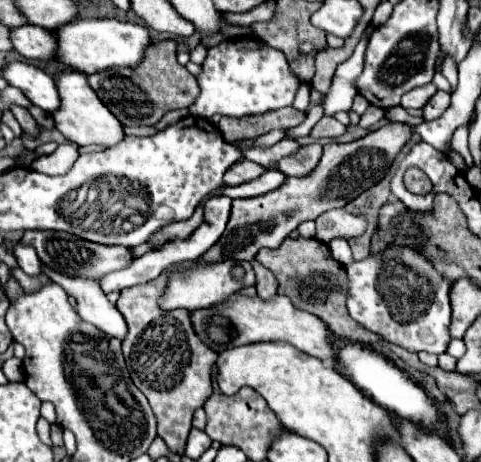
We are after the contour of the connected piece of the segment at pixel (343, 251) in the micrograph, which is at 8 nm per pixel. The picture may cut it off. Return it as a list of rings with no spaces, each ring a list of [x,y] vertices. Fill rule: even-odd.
[[[332,238],[332,240],[328,242],[328,248],[330,248],[332,256],[334,256],[340,264],[348,266],[348,264],[354,262],[354,258],[352,258],[352,250],[350,250],[350,246],[348,246],[348,242],[346,242],[344,238]]]

